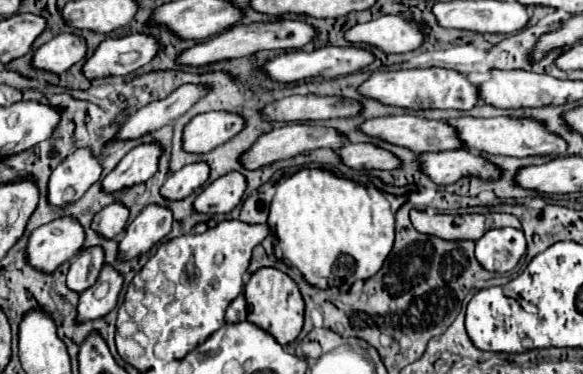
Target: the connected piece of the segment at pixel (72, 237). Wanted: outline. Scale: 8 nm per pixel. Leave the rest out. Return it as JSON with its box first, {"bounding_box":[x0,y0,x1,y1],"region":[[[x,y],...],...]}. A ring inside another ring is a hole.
{"bounding_box":[27,217,85,275],"region":[[[71,217],[55,219],[29,235],[27,241],[27,263],[51,275],[61,263],[67,263],[77,257],[83,247],[85,231]]]}

